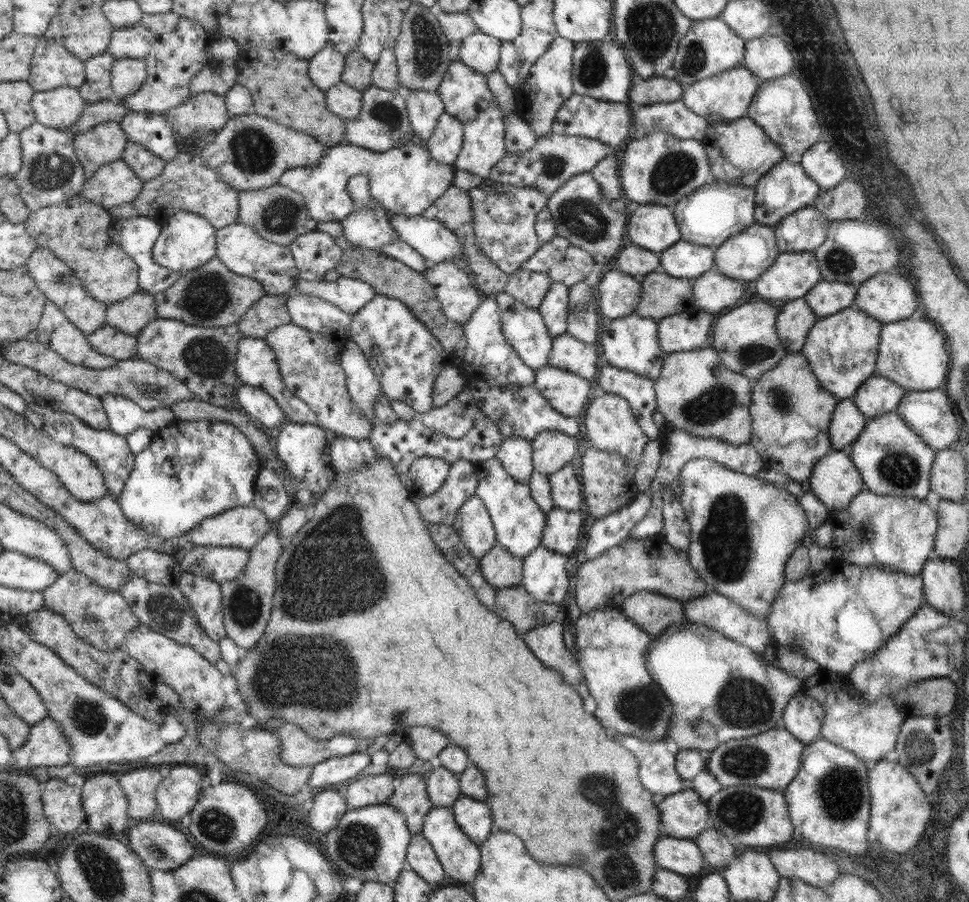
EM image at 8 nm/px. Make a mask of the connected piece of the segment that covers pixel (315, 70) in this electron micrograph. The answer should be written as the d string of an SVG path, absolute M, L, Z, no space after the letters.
M330 42L308 61L312 84L324 92L341 81L346 68L345 54L334 49L334 45Z

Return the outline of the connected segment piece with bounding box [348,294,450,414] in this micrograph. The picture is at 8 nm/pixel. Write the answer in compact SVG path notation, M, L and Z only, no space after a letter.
M380 294L351 318L348 340L362 349L374 377L380 382L382 393L391 400L408 403L418 414L431 410L434 382L444 368L443 361L450 354L444 351L426 326L399 299Z

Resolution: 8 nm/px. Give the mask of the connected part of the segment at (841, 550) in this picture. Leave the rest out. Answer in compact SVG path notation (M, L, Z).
M864 488L852 500L849 508L836 512L834 539L831 542L833 558L842 558L848 564L874 566L883 571L904 571L920 575L926 560L934 555L934 538L938 528L936 511L925 501L914 497L879 495Z

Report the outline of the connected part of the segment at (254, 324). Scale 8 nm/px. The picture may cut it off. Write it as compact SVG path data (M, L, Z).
M282 294L264 295L241 318L236 325L240 335L264 339L278 326L291 323L286 309L286 300Z

